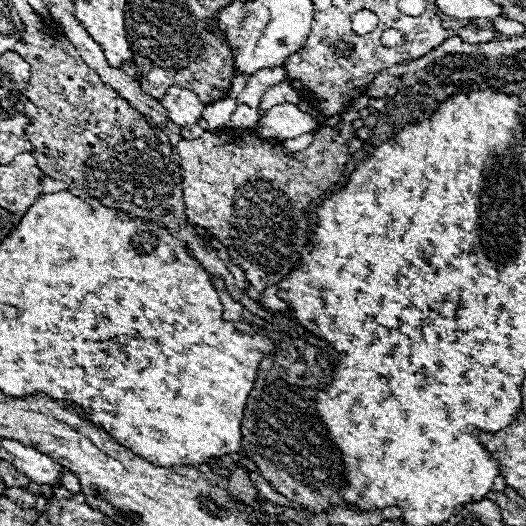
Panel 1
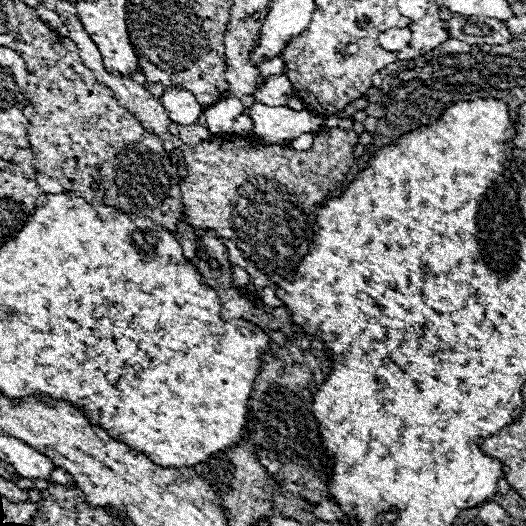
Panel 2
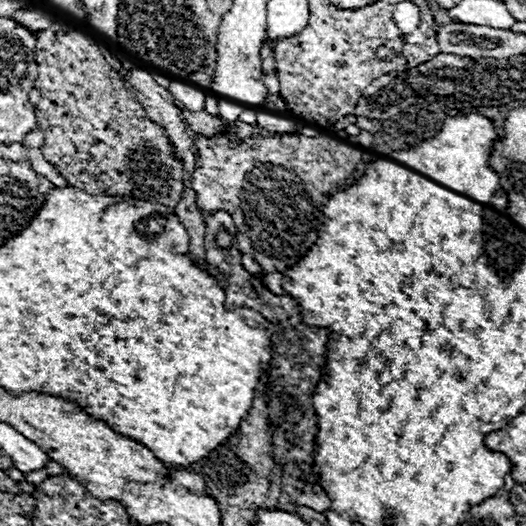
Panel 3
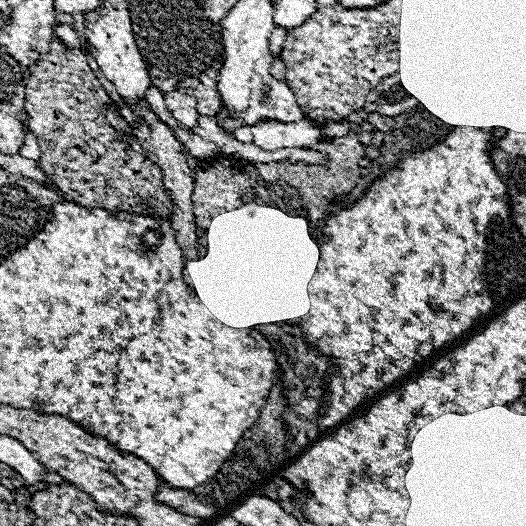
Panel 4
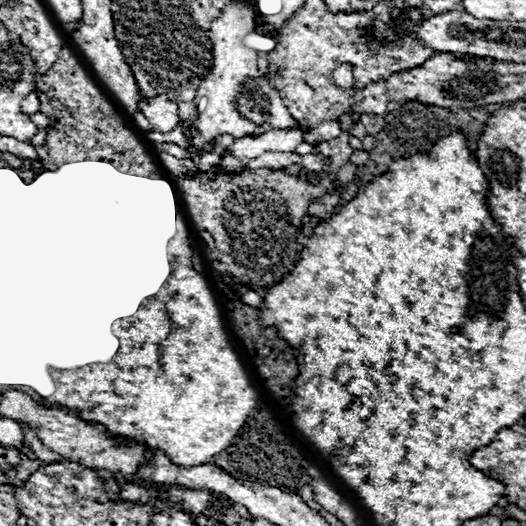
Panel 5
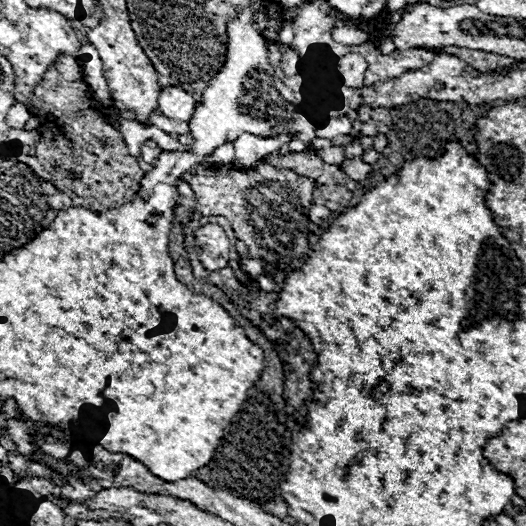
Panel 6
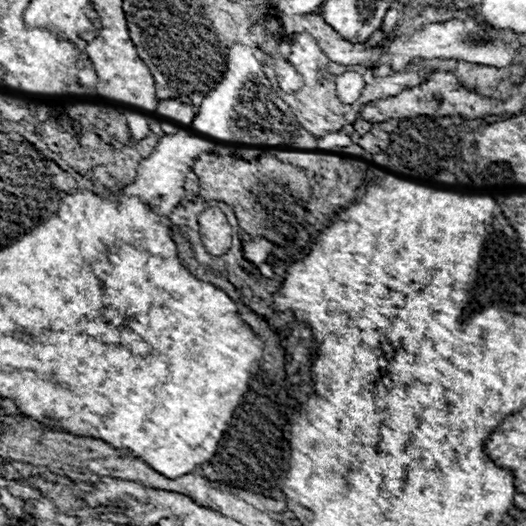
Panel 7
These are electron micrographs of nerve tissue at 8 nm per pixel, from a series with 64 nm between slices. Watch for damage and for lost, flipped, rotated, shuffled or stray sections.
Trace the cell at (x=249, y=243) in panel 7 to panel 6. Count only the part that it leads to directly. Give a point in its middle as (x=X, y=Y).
(x=252, y=267)

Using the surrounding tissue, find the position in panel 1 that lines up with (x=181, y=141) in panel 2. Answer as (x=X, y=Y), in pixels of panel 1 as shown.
(x=181, y=141)

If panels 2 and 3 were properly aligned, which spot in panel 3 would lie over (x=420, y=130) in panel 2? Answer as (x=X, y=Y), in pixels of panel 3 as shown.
(x=414, y=140)

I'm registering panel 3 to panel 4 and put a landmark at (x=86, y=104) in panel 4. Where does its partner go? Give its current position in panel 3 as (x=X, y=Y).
(x=94, y=83)

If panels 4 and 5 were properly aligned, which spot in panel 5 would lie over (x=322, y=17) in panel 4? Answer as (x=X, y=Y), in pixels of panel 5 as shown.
(x=311, y=15)

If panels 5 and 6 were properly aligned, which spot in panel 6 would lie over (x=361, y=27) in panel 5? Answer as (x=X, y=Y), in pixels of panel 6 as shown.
(x=368, y=23)

